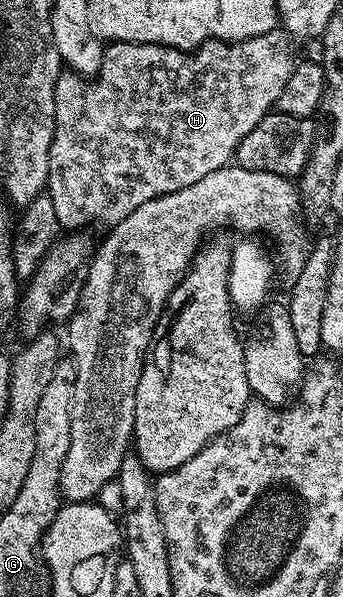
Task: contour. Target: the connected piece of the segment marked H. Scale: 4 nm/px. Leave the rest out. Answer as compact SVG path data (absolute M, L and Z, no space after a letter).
M281 29L272 30L266 35L245 39L239 43L223 43L220 39L212 39L191 52L177 51L175 47L161 47L155 43L111 42L109 46L103 50L103 63L93 78L89 79L75 73L62 73L56 81L54 132L48 161L46 191L52 197L52 206L56 208L56 221L59 228L66 233L78 233L83 229L90 229L86 227L96 226L97 223L102 226L102 229L115 227L117 223L124 221L124 217L128 217L128 213L132 213L132 209L140 209L144 201L152 201L161 195L176 193L188 185L196 185L200 177L208 177L208 173L216 173L216 169L227 166L235 158L240 141L265 115L275 110L280 93L284 93L284 85L288 85L288 77L292 77L296 66L295 44Z

